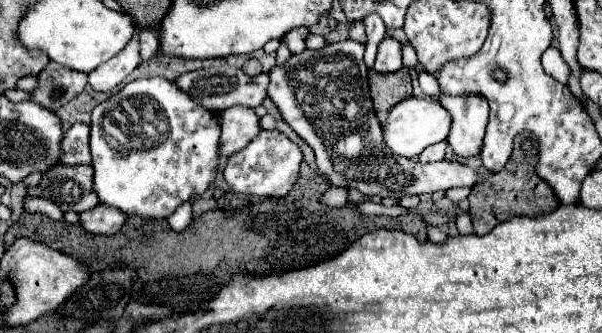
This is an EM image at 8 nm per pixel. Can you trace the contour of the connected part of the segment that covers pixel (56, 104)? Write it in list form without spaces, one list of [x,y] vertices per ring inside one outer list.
[[[49,62],[37,74],[37,88],[31,90],[29,100],[37,102],[49,112],[57,112],[73,96],[81,94],[85,84],[87,84],[87,74],[67,70],[65,66]]]

